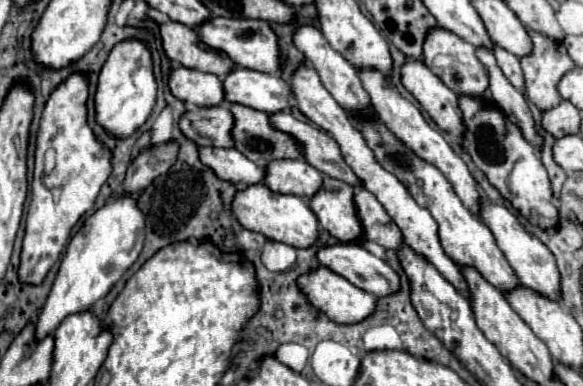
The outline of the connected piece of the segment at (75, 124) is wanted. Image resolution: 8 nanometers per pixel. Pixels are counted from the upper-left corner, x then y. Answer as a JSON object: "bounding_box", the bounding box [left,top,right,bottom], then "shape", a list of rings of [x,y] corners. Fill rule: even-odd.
{"bounding_box":[18,73,110,285],"shape":[[[72,73],[48,99],[42,119],[40,119],[40,129],[36,135],[36,167],[34,167],[34,181],[32,181],[32,201],[26,217],[26,235],[22,243],[22,255],[20,255],[20,267],[18,267],[18,279],[28,285],[40,285],[50,271],[50,267],[58,261],[66,241],[70,239],[72,227],[80,221],[80,217],[90,211],[96,203],[96,197],[100,193],[100,187],[106,183],[110,177],[110,151],[98,143],[96,135],[90,131],[86,123],[86,99],[88,99],[88,79],[80,73]],[[48,149],[54,149],[56,153],[56,163],[50,173],[44,173],[44,155]]]}

